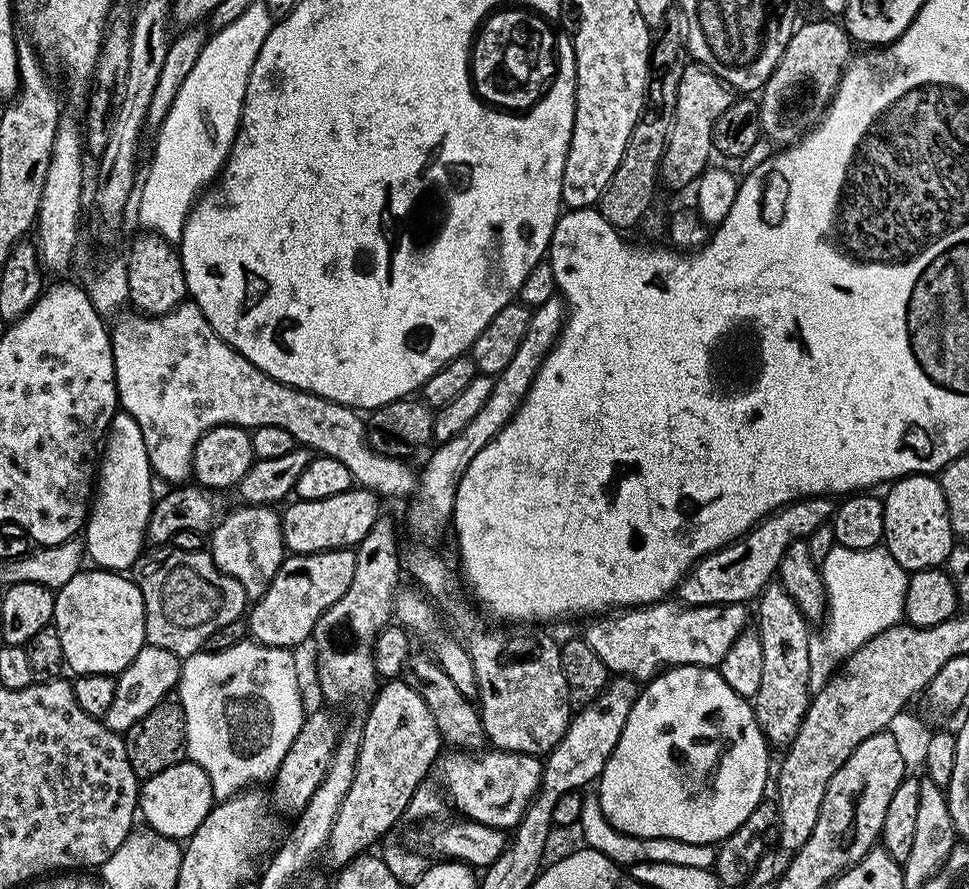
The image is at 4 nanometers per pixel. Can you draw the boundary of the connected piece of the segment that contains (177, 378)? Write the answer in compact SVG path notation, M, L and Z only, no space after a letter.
M185 302L177 306L173 312L166 313L165 316L146 316L143 314L132 314L134 316L121 315L116 321L117 324L111 329L112 338L112 357L114 358L114 374L116 375L116 395L118 397L119 407L126 413L130 414L130 418L134 418L134 422L138 422L138 426L142 429L142 442L146 442L146 454L150 458L150 466L153 473L157 477L160 476L172 486L180 486L192 476L192 459L194 458L194 450L198 446L198 442L212 428L220 428L223 424L230 424L237 428L254 429L261 428L263 424L266 426L282 426L282 430L286 430L291 434L297 442L297 445L312 449L313 453L321 456L329 456L330 458L338 458L338 462L342 462L350 470L353 481L361 488L369 488L381 498L387 496L404 496L411 497L418 479L417 473L412 472L412 468L403 459L387 456L381 452L375 452L368 441L368 430L366 420L363 415L355 408L347 408L344 404L339 404L333 400L322 398L318 394L310 394L306 390L298 390L294 386L286 386L282 382L278 382L274 378L270 378L262 370L258 370L258 366L254 366L254 362L250 362L246 358L242 358L242 354L238 354L238 350L234 350L223 340L219 334L210 326L210 322L206 322L206 318L202 314L199 306L191 302Z

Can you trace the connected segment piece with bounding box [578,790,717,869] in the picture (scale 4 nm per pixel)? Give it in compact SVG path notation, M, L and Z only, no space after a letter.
M590 790L582 794L582 810L579 814L578 830L582 832L583 843L599 853L606 855L623 868L630 868L642 862L667 862L676 866L695 866L699 869L712 868L716 862L715 845L682 842L672 838L642 838L618 831L605 818L597 791Z

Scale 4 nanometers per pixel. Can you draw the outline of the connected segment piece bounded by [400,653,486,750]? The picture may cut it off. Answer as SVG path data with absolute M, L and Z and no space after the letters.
M416 653L409 655L405 660L400 678L412 689L420 692L425 699L431 713L434 714L434 721L438 724L438 730L445 745L456 750L480 750L485 747L486 737L477 705L466 699L462 690L457 689L434 659L426 654L424 656Z

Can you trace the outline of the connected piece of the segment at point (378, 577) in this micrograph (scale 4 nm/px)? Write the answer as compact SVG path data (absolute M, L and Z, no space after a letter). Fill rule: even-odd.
M387 518L376 520L370 534L362 538L354 551L354 582L350 582L350 590L346 590L346 594L342 594L342 598L322 614L322 618L318 618L311 634L311 639L316 640L316 676L320 679L320 692L332 704L352 704L377 691L376 640L393 619L401 587L402 548L396 545L394 521Z

